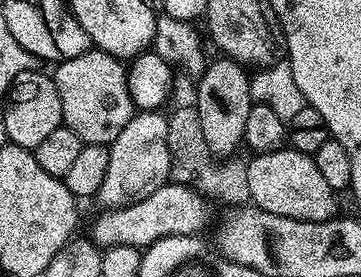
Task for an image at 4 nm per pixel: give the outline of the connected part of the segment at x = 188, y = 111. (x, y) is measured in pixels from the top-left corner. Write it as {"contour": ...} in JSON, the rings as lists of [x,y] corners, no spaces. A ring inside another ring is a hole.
{"contour":[[[195,105],[180,106],[167,119],[169,152],[172,154],[171,181],[191,186],[209,199],[218,198],[231,208],[243,207],[250,199],[247,161],[240,156],[217,156],[212,151],[210,144],[206,144],[206,136],[202,136],[202,124],[198,121]]]}

